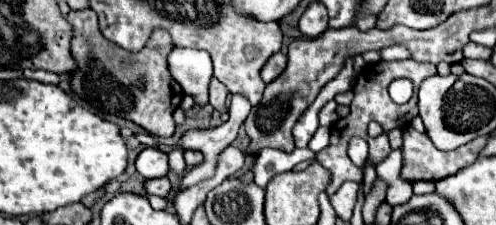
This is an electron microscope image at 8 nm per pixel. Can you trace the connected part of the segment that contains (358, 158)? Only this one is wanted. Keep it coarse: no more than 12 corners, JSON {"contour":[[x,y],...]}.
{"contour":[[352,138],[348,156],[356,166],[364,166],[368,144]]}

